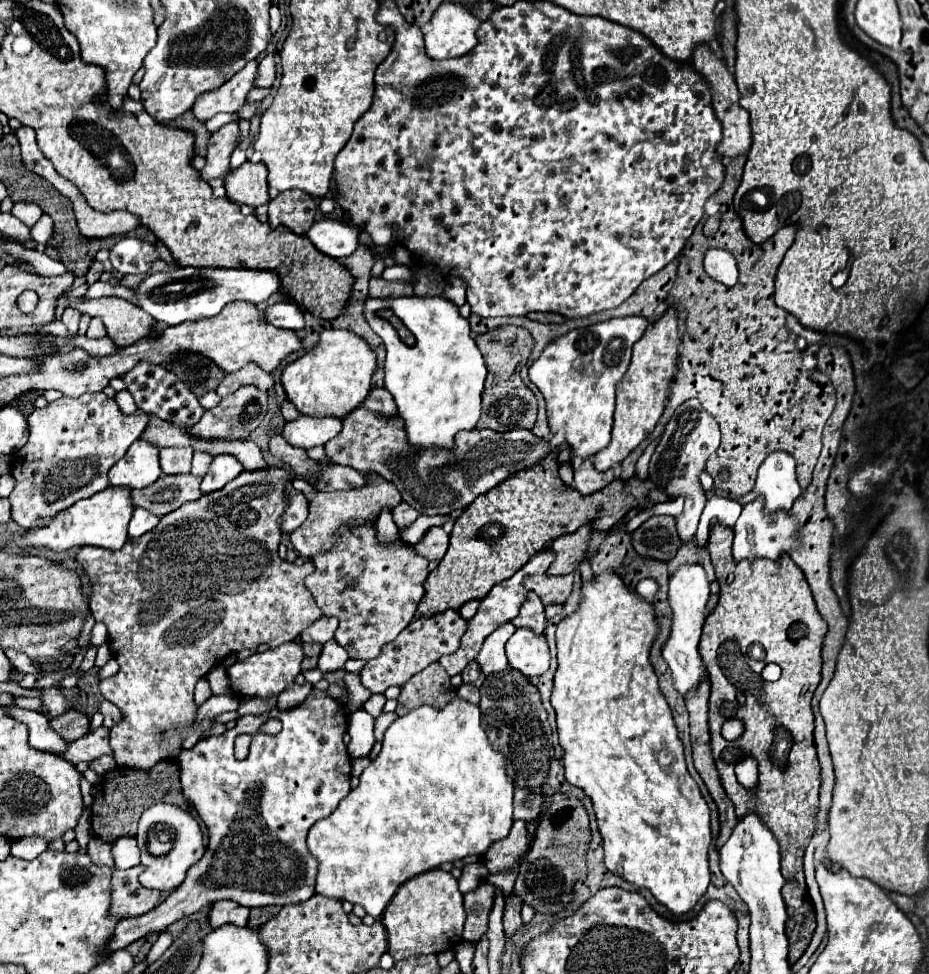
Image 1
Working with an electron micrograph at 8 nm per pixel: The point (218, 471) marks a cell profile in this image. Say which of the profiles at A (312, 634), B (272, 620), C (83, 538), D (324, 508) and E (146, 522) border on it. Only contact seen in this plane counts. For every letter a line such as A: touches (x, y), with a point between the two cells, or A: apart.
A: apart
B: touches (225, 485)
C: apart
D: apart
E: apart

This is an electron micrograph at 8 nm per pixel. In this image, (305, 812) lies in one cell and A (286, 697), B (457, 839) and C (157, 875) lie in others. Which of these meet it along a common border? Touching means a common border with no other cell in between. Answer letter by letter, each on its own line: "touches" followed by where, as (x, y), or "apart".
A: touches (294, 706)
B: touches (309, 831)
C: touches (189, 868)

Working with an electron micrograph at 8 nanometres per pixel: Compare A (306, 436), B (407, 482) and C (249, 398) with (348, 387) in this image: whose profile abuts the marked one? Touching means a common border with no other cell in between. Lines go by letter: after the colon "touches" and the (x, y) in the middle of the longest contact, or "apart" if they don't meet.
A: touches (321, 415)
B: touches (351, 411)
C: apart

